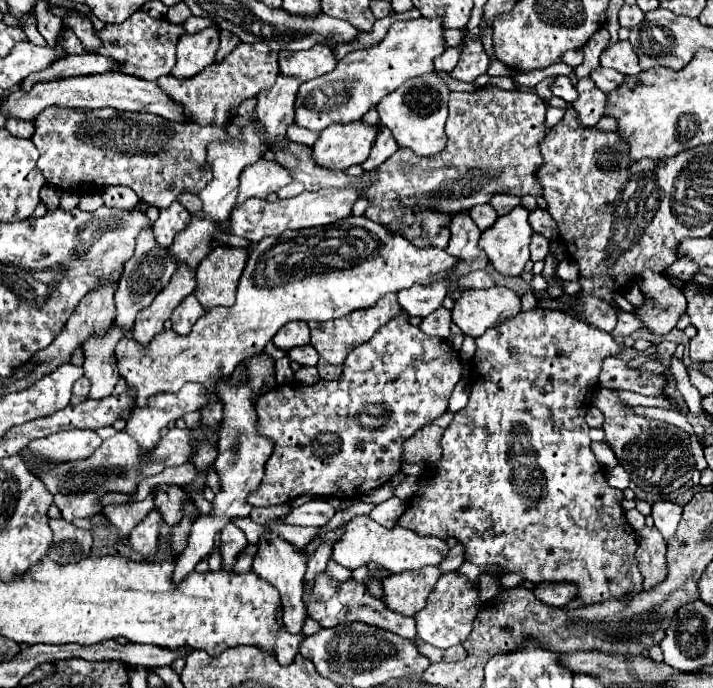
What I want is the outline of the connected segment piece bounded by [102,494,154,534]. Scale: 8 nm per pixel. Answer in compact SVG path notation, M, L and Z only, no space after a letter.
M150 494L150 496L148 496L146 500L142 500L142 502L132 500L132 502L122 504L122 506L114 506L114 504L104 506L102 514L104 514L118 530L124 530L126 534L130 534L132 528L136 526L136 522L144 520L152 508L154 508L154 506L152 506L152 494Z

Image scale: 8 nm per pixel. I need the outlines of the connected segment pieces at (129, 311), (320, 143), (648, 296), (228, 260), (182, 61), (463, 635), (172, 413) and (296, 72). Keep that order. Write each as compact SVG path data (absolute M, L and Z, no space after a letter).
M144 228L138 236L136 236L136 250L134 256L124 264L124 272L118 280L118 290L116 290L116 318L114 324L122 326L122 328L132 328L136 314L144 308L148 308L152 304L152 300L156 298L156 294L170 282L170 276L176 270L176 258L172 258L168 254L166 248L162 248L150 228Z
M362 120L328 126L318 134L312 146L314 158L330 170L346 170L354 164L362 164L372 150L376 134L378 126L364 124Z
M646 269L638 276L644 304L634 308L634 316L652 334L666 336L686 312L686 298L682 290L670 284L664 274Z
M214 248L196 268L198 286L194 296L210 310L214 306L232 306L236 286L246 266L248 254L242 248Z
M210 26L196 34L186 34L184 38L180 38L180 46L176 54L178 62L170 74L178 80L188 80L200 74L200 70L204 70L214 62L218 44L220 44L220 38L218 38L216 26Z
M446 572L440 576L436 586L432 588L426 606L414 616L416 620L416 632L418 638L426 644L432 644L436 648L450 648L456 644L462 644L472 630L474 618L480 610L480 586L478 580L470 582L466 576L458 572Z
M188 383L176 394L156 394L144 408L132 408L132 418L126 422L126 432L134 436L144 450L150 450L160 440L162 428L168 422L182 418L186 412L200 410L204 402L214 400L214 394L206 394L206 388L198 383Z
M314 46L300 52L280 52L280 72L296 76L304 82L332 72L338 64L334 50L328 46Z

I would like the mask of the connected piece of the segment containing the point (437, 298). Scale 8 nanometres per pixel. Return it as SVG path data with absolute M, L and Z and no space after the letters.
M416 284L416 286L410 286L406 290L400 290L398 302L408 316L426 318L428 314L432 314L436 308L442 306L444 296L446 296L444 284L436 284L436 286Z

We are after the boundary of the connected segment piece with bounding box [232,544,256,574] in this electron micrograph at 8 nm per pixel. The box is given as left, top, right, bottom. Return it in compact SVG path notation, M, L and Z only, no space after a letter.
M250 544L246 550L242 550L242 552L238 554L238 558L236 558L236 562L234 562L232 570L234 570L234 572L238 572L238 574L242 574L242 572L250 572L250 570L252 570L254 554L256 554L256 546L252 546L252 544Z

